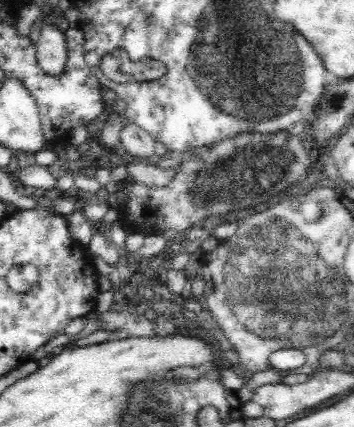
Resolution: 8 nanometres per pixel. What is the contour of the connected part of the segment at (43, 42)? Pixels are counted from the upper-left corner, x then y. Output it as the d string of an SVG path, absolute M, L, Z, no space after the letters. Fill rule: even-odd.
M43 24L39 44L36 45L36 60L47 76L59 76L68 60L66 42L61 30Z

